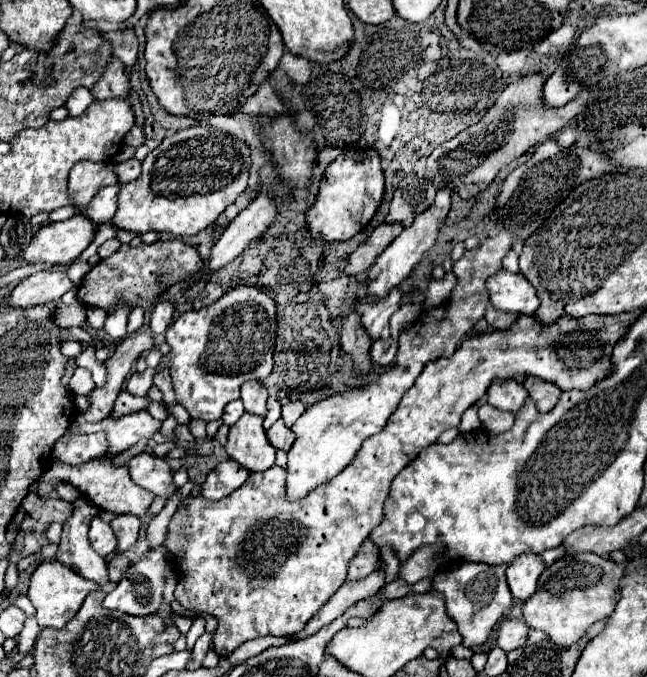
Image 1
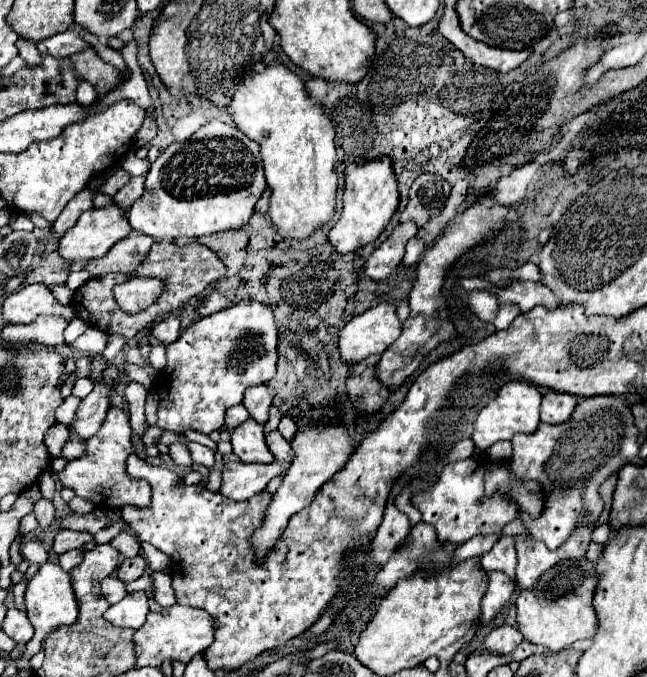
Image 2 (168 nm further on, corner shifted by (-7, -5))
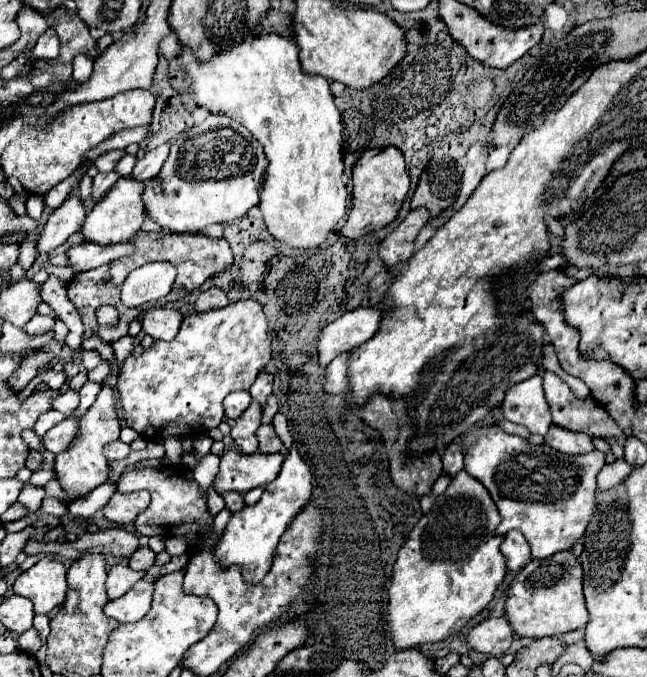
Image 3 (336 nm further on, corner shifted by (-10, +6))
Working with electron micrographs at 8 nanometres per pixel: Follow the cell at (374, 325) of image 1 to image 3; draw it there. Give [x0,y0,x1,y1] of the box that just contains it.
[319,308,385,366]

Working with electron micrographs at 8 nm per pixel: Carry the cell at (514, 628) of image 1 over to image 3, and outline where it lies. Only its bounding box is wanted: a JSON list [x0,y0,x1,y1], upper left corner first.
[467,616,513,656]

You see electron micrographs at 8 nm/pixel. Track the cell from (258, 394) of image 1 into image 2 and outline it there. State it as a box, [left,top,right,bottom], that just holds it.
[242,385,274,423]

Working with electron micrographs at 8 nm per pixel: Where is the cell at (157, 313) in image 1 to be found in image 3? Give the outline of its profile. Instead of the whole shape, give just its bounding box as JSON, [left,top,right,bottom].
[143,308,183,340]

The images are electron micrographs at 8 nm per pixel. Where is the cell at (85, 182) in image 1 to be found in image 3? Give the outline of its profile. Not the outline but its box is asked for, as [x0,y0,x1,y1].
[37,194,87,252]

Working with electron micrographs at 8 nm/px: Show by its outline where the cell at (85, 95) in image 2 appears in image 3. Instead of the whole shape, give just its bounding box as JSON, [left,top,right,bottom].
[73,56,93,84]

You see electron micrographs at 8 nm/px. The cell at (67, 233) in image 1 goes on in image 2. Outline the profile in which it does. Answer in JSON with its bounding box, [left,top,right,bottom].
[58,203,130,261]

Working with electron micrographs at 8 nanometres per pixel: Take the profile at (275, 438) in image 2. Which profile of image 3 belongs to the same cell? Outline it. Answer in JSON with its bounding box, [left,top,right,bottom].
[257,424,283,452]

